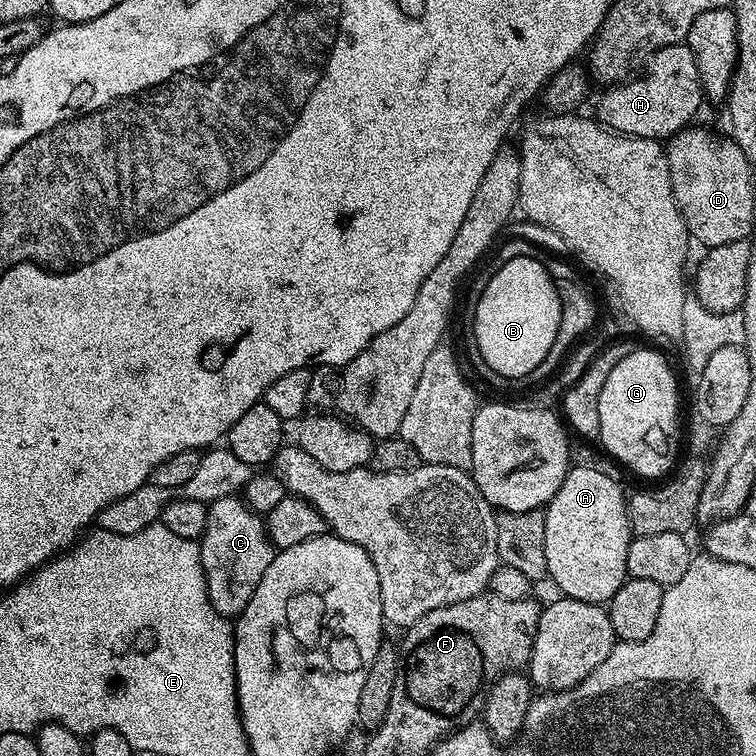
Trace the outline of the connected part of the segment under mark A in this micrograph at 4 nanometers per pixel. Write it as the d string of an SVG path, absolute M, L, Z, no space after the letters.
M593 466L589 468L569 467L562 486L558 486L558 494L543 509L546 522L546 566L548 576L569 600L590 602L601 606L618 594L618 590L629 579L626 570L626 554L630 550L630 542L634 535L628 525L628 501L626 492L620 489L620 484L612 476L603 472L604 468Z

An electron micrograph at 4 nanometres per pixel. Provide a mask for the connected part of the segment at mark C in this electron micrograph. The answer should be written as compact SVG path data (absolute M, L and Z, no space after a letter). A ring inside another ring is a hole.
M239 495L213 500L208 505L206 530L198 543L202 570L208 583L208 597L214 610L225 618L239 616L242 610L246 610L246 602L250 602L258 582L262 582L262 574L266 574L266 566L270 566L274 555L274 549L268 537L268 529L264 526L264 516L250 511Z

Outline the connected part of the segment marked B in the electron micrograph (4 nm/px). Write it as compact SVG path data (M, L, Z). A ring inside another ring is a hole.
M510 258L487 283L483 295L474 304L474 310L474 331L484 364L508 376L520 376L522 372L528 372L544 352L548 352L552 336L556 336L556 316L560 316L556 281L546 272L542 261Z

